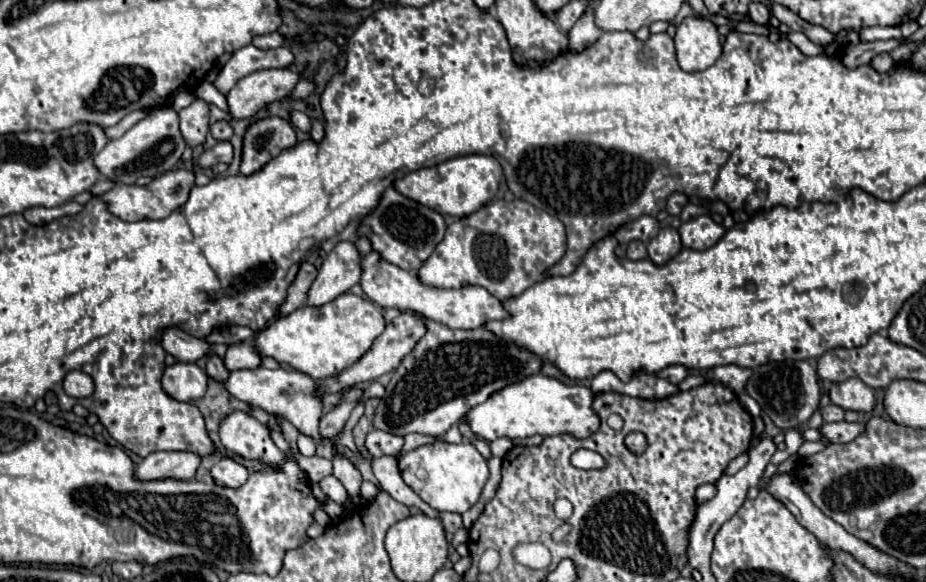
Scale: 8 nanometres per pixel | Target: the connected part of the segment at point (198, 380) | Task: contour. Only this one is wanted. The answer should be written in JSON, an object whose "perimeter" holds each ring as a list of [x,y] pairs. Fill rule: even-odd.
{"perimeter":[[[175,362],[173,366],[165,368],[161,384],[171,398],[179,402],[193,402],[205,394],[207,374],[197,364]]]}

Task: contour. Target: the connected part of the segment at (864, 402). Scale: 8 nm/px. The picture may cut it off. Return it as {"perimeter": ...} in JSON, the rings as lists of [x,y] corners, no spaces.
{"perimeter":[[[859,378],[833,382],[829,386],[829,400],[841,406],[843,410],[855,410],[855,412],[871,412],[875,406],[873,390]]]}

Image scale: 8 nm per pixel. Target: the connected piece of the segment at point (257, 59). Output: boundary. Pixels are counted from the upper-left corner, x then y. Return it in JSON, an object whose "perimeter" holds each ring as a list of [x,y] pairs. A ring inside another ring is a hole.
{"perimeter":[[[249,44],[249,46],[233,52],[229,62],[221,68],[213,86],[221,94],[227,94],[233,88],[233,84],[237,84],[239,78],[243,78],[255,70],[287,68],[293,64],[293,60],[295,60],[295,56],[287,46],[275,48],[275,50],[259,50],[253,44]]]}

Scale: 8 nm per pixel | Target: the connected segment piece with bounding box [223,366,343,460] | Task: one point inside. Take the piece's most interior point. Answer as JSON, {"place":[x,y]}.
{"place":[287,392]}

